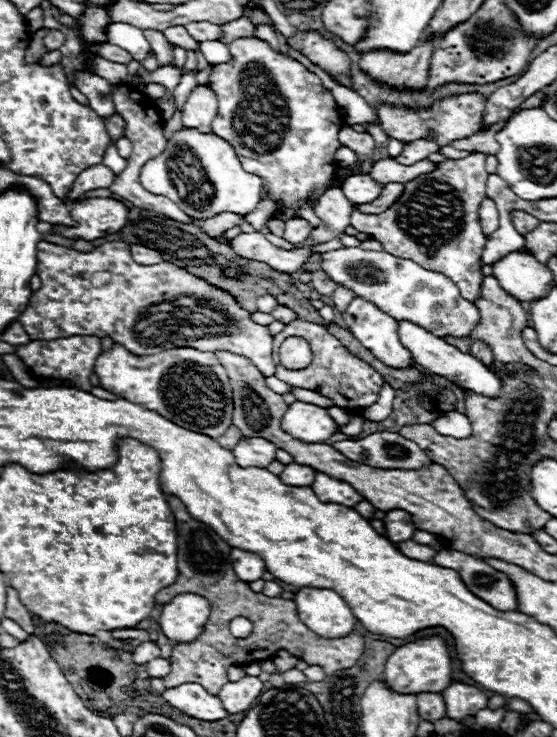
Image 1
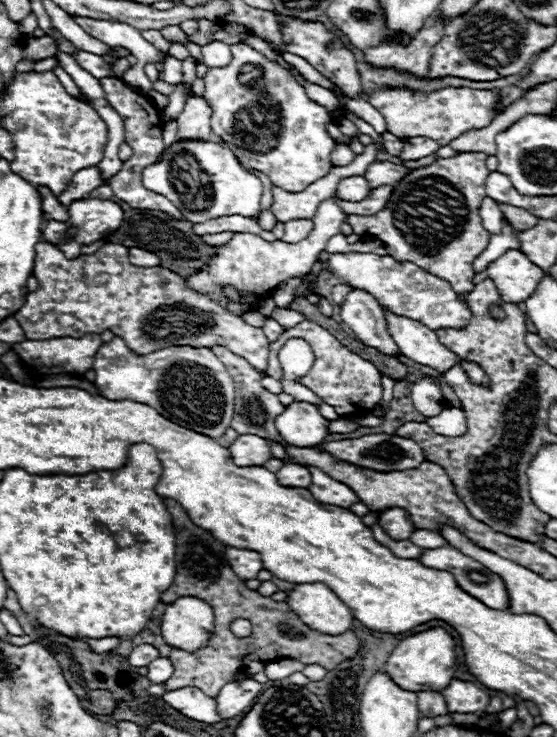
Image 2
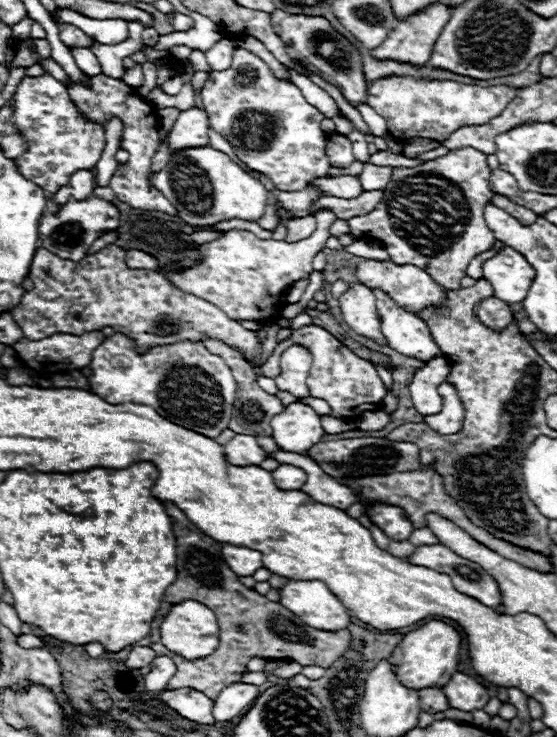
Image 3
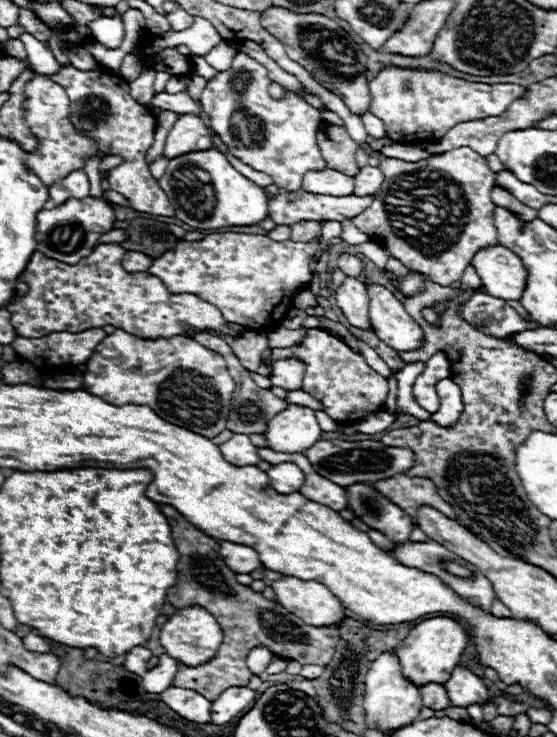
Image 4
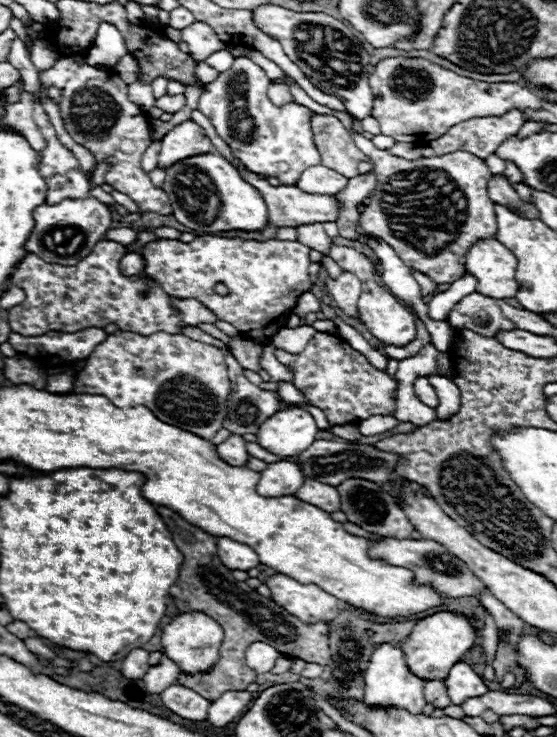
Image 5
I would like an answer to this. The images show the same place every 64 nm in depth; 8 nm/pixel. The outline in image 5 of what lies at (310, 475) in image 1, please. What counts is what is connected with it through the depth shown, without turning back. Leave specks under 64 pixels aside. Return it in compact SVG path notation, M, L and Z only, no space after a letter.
M280 460L268 464L266 470L260 472L260 484L256 492L262 496L290 496L304 484L304 476L294 462Z

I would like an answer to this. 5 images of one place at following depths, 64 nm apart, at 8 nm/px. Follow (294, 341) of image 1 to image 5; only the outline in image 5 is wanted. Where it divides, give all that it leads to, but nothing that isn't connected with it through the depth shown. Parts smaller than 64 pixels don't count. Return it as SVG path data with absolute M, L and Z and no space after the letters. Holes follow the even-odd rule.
M198 236L194 242L178 242L178 240L156 240L144 246L146 256L146 274L164 288L170 298L186 300L188 296L200 300L210 312L216 312L216 318L222 322L230 322L244 338L258 342L262 346L260 368L266 370L276 380L292 382L292 374L288 374L286 366L282 366L274 356L274 346L270 340L286 326L298 298L312 288L308 266L310 266L310 248L300 242L284 242L284 240L236 240L236 238L220 238L220 236ZM224 282L230 288L228 296L220 296L214 292L214 284Z

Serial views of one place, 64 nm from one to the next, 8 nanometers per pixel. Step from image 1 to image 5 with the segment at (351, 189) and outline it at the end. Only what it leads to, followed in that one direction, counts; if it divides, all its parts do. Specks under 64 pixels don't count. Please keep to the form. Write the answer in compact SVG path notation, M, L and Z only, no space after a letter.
M318 164L318 166L312 166L312 168L306 168L302 174L300 174L300 180L296 182L296 186L302 190L302 192L308 192L308 194L326 194L326 196L332 196L336 192L340 192L342 188L346 188L348 184L348 178L340 176L338 172L332 172L330 168Z

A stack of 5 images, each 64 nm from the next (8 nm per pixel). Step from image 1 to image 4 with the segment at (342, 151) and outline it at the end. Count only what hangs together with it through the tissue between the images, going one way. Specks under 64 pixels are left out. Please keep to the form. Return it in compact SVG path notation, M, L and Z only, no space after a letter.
M320 122L316 130L316 138L320 140L320 154L324 156L328 168L344 172L346 176L356 176L356 142L348 136L344 126L336 126L332 122Z

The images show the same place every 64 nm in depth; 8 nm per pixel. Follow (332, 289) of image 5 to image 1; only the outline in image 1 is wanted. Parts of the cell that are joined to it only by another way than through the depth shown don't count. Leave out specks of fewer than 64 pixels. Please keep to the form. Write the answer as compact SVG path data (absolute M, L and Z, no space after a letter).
M356 296L348 304L342 318L348 330L352 332L352 336L356 336L356 340L360 340L376 358L384 360L384 364L392 368L410 366L412 356L400 344L396 320L380 312L376 304Z

